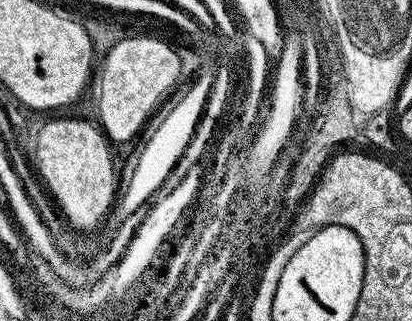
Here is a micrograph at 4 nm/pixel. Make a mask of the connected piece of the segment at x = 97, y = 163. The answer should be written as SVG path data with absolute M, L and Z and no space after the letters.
M50 120L46 125L39 127L37 129L36 135L33 137L32 143L34 143L34 156L38 159L38 164L36 162L36 172L40 177L42 184L45 187L46 192L52 197L53 203L57 205L60 209L61 215L65 217L67 221L75 229L78 230L94 230L98 223L106 216L106 211L110 208L110 203L112 205L116 200L116 192L114 196L114 160L110 157L110 147L112 147L111 141L107 139L104 135L101 127L97 123L91 122L89 124L86 120Z

